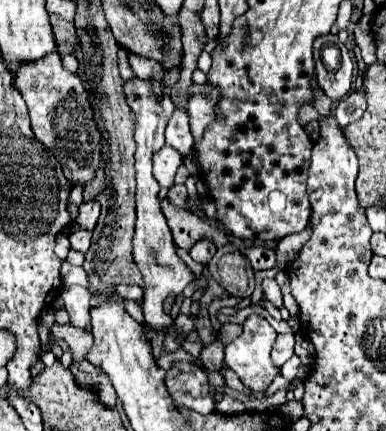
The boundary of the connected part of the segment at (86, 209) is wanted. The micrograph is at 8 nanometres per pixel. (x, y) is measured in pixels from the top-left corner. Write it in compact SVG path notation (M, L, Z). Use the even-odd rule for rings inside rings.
M95 200L83 202L83 204L79 206L79 216L77 216L77 220L75 220L75 222L79 224L79 228L93 230L93 226L97 224L97 218L99 218L99 210L101 210L99 202L95 202Z

